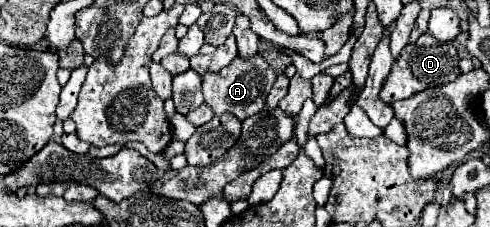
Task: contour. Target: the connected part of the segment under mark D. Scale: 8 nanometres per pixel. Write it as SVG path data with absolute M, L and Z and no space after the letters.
M421 35L419 41L415 45L407 45L403 47L399 59L395 59L391 73L387 75L387 79L383 81L383 89L379 93L379 97L385 103L393 103L399 99L407 99L411 95L415 95L417 91L423 91L431 85L443 85L449 83L451 79L455 79L459 75L459 57L457 51L451 43L439 43L435 37L431 35Z

